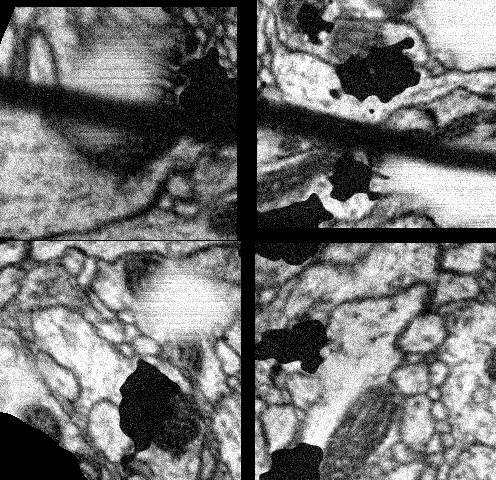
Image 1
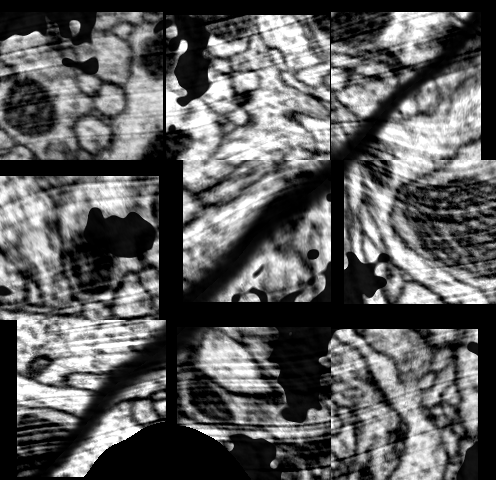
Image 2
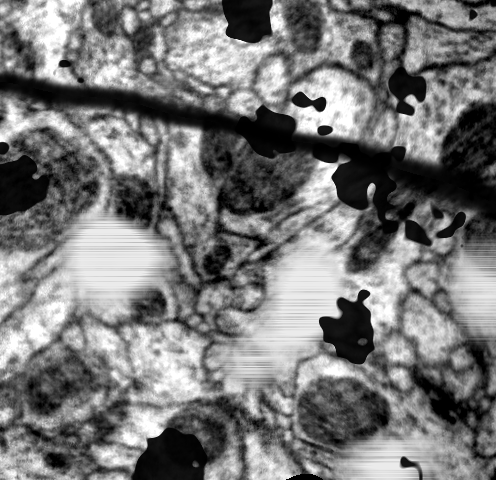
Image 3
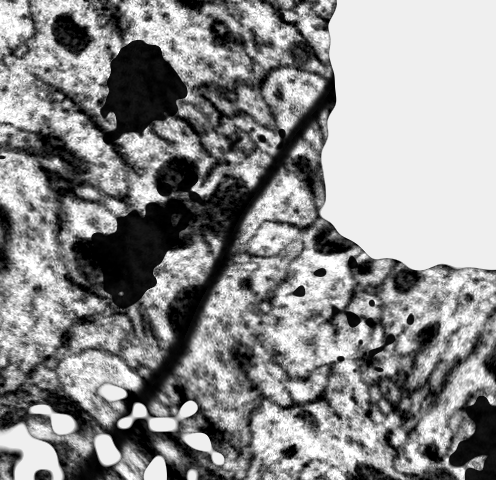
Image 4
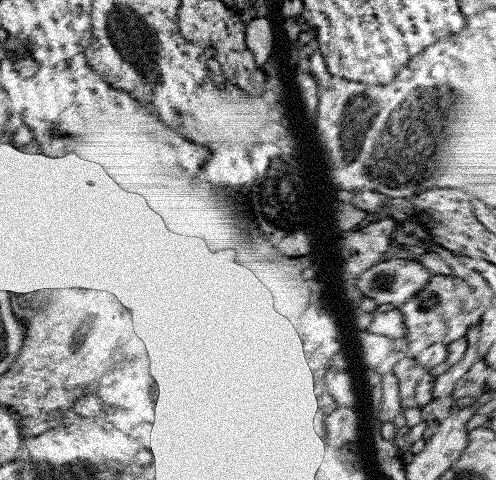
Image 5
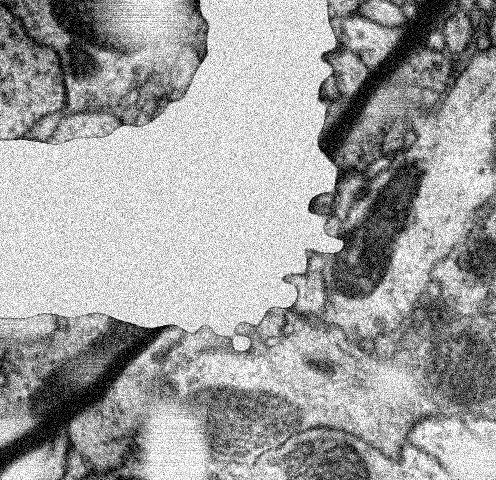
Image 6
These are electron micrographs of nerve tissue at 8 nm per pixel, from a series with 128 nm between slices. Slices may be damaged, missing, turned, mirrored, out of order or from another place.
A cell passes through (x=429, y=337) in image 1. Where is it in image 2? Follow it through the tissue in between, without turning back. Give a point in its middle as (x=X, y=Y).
(x=93, y=131)

